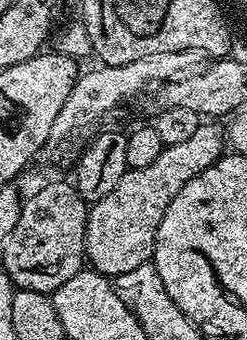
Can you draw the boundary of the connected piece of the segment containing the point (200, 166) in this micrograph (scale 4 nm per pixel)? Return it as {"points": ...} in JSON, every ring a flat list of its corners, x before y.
{"points":[[202,121,201,126,195,128,195,136,164,147,147,168,126,170,123,180,115,184,112,192,89,206,85,258,92,269,115,279,152,259,163,212,167,212,167,204,175,200,175,192,179,192,187,180,195,180,199,172,207,172,207,168,214,166,226,153,227,138,222,127,220,130,217,126,220,125,216,121]]}

